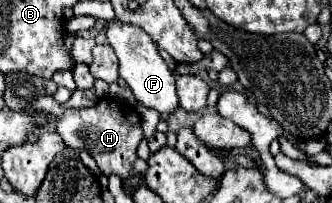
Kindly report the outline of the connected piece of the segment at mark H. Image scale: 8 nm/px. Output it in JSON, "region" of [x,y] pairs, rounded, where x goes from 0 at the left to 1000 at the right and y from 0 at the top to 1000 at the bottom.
{"region":[[[310,483],[274,532],[196,542],[196,562],[172,581],[166,611],[196,719],[220,739],[262,739],[310,857],[352,857],[370,897],[389,897],[401,916],[431,887],[431,857],[419,867],[401,847],[401,798],[413,788],[407,749],[419,700],[431,690],[431,640],[425,591],[395,522],[370,522],[334,483]]]}

